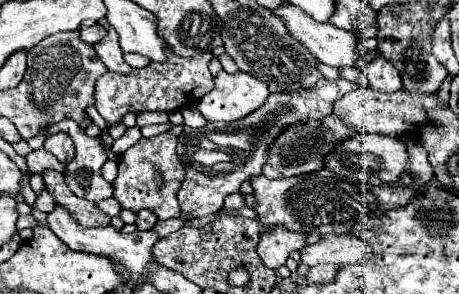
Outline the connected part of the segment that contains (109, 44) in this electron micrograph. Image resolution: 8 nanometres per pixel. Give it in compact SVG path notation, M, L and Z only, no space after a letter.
M106 17L97 21L102 24L108 31L108 34L100 43L96 43L96 53L100 55L102 63L108 67L108 71L120 73L120 75L128 75L132 71L130 65L126 65L126 61L122 59L122 49L118 45L118 35L114 28L108 23Z

